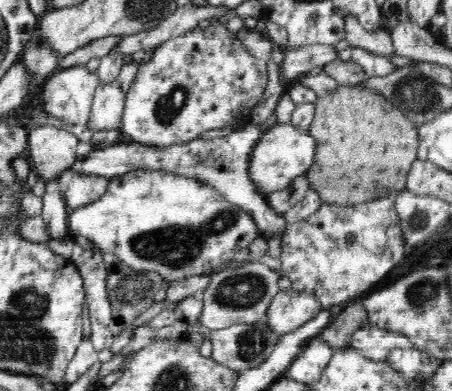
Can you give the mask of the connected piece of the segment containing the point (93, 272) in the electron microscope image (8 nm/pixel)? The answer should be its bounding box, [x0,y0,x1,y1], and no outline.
[69,244,113,352]

